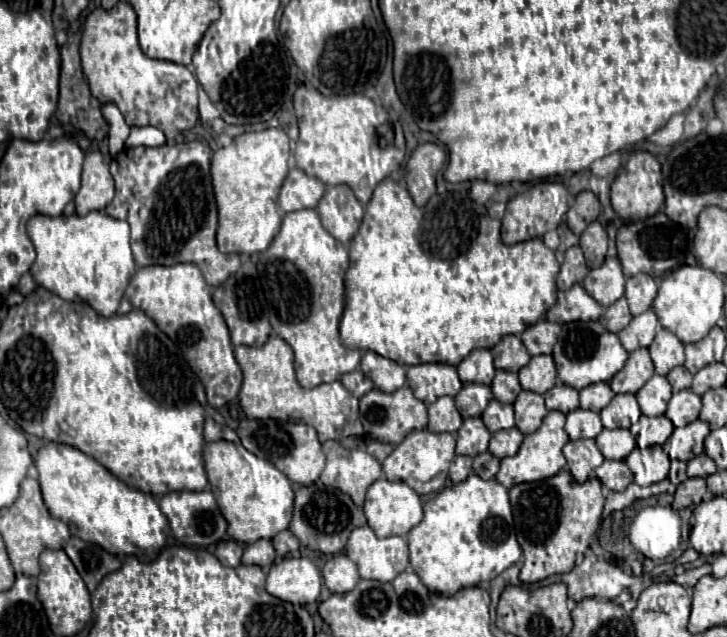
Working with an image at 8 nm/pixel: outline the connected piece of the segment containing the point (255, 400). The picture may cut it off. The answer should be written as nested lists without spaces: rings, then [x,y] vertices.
[[[276,334],[268,338],[264,346],[236,346],[236,362],[242,368],[244,380],[238,394],[240,408],[250,420],[300,420],[314,426],[320,442],[344,440],[348,436],[362,436],[362,424],[358,416],[358,398],[354,398],[338,380],[330,384],[318,384],[316,388],[302,388],[294,376],[292,348]]]

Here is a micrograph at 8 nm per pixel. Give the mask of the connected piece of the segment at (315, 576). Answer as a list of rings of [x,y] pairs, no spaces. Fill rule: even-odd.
[[[282,558],[268,572],[266,592],[292,604],[316,602],[322,578],[310,558]]]

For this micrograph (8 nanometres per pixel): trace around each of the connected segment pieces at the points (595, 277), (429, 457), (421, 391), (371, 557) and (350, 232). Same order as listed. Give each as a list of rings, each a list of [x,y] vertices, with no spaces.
[[[606,258],[602,266],[590,270],[582,282],[582,288],[604,308],[614,304],[614,300],[624,296],[626,278],[618,258]]]
[[[414,430],[410,434],[406,434],[406,438],[392,450],[392,454],[382,462],[382,470],[384,476],[388,480],[398,480],[398,482],[406,482],[410,488],[414,488],[414,492],[418,494],[430,494],[432,490],[438,490],[434,486],[424,486],[424,482],[432,480],[434,476],[448,472],[450,462],[454,460],[454,448],[456,448],[456,440],[452,434],[442,432],[442,434],[434,434],[428,430]]]
[[[416,364],[408,368],[408,386],[424,404],[440,396],[456,396],[462,382],[450,364]]]
[[[360,526],[348,538],[346,556],[358,566],[360,578],[390,582],[408,566],[408,542],[404,536],[378,538],[370,526]]]
[[[346,184],[328,186],[316,210],[320,214],[322,226],[336,240],[342,240],[342,244],[348,244],[354,238],[364,216],[362,204]]]

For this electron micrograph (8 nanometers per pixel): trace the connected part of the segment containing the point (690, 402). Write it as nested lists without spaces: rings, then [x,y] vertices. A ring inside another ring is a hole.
[[[682,390],[672,394],[666,408],[666,416],[672,420],[674,426],[686,426],[698,420],[700,406],[700,396],[696,396],[692,390]]]

